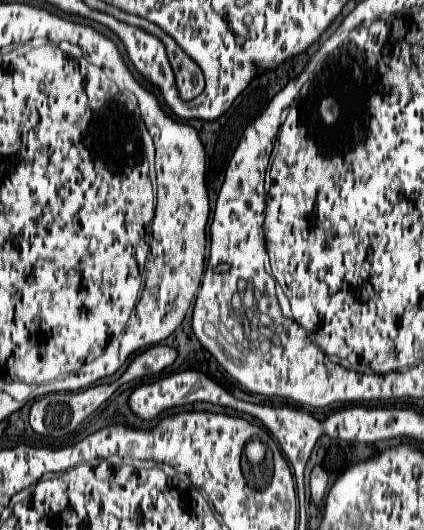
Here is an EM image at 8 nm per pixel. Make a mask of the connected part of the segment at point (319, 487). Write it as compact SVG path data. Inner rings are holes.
M316 465L316 467L312 469L310 487L312 487L312 501L316 503L316 507L322 507L324 495L326 495L326 491L328 491L328 475L326 475L326 471L324 471L320 465Z

